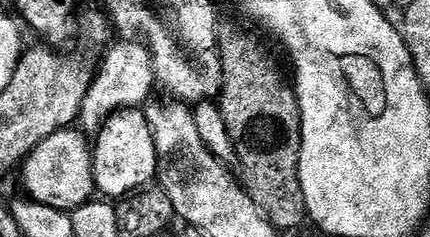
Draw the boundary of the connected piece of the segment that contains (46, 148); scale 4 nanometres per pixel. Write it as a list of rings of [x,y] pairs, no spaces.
[[[65,129],[46,137],[42,145],[38,145],[29,153],[28,158],[22,164],[24,171],[24,187],[28,190],[27,198],[34,203],[41,203],[43,207],[58,209],[65,213],[78,210],[82,205],[93,202],[97,194],[96,178],[92,168],[92,147],[84,140],[85,132],[80,129]]]

